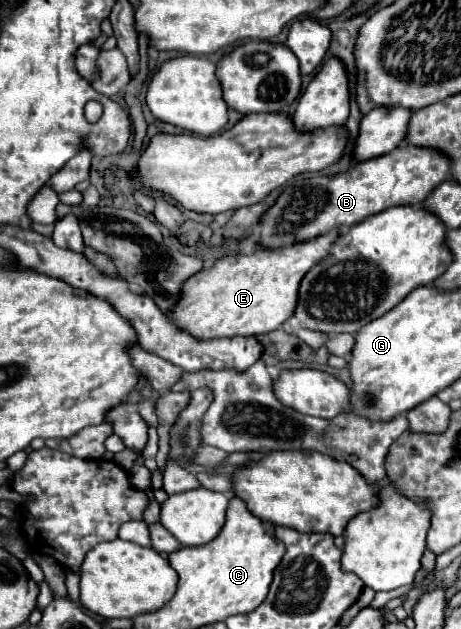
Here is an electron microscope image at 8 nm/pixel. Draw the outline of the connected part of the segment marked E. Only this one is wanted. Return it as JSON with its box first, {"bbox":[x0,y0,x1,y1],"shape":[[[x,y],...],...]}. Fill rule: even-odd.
{"bbox":[171,229,339,339],"shape":[[[335,229],[319,237],[313,237],[311,241],[301,241],[289,247],[279,247],[279,249],[259,247],[251,255],[227,255],[217,259],[211,269],[201,269],[199,273],[187,279],[179,303],[171,309],[173,323],[197,339],[217,339],[217,337],[235,337],[235,335],[253,337],[279,329],[293,315],[293,307],[297,305],[297,287],[301,285],[305,271],[309,271],[309,267],[317,265],[321,259],[325,259],[325,255],[329,255],[337,237],[339,231]]]}

